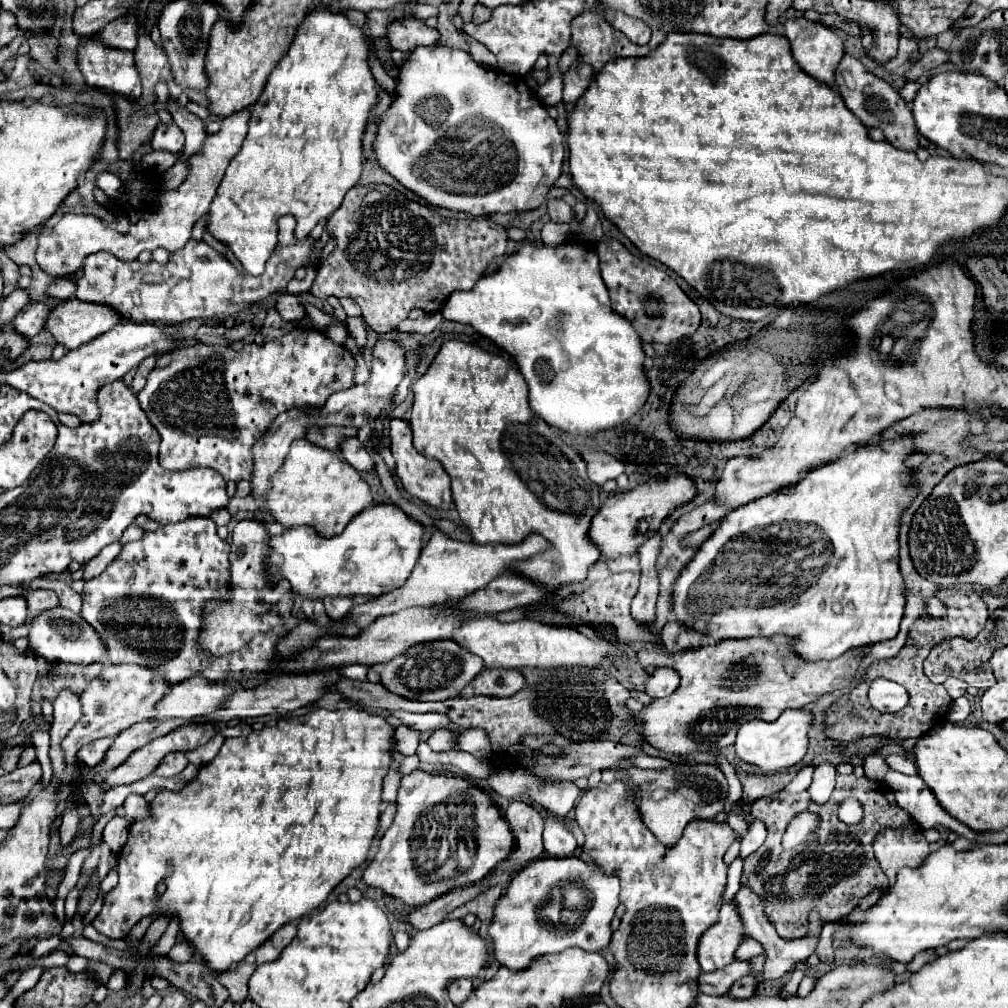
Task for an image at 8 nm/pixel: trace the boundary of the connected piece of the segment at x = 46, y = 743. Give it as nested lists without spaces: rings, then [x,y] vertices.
[[[49,730],[46,732],[34,732],[32,736],[32,743],[36,748],[36,760],[42,766],[42,781],[41,786],[45,788],[52,776],[51,761],[49,757],[50,748],[50,734]]]

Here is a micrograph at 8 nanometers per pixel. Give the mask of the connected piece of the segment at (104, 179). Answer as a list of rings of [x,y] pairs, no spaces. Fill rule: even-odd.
[[[102,172],[96,180],[96,187],[111,198],[116,198],[123,184],[119,177],[111,172]]]

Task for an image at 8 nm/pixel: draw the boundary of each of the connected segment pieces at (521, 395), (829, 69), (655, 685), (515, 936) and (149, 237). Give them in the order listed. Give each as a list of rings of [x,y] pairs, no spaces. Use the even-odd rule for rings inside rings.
[[[448,340],[442,344],[440,352],[436,354],[434,362],[430,364],[428,372],[412,386],[414,390],[414,404],[412,404],[410,426],[412,428],[413,444],[418,448],[418,452],[436,458],[442,462],[444,470],[448,472],[448,476],[452,478],[452,494],[454,494],[454,502],[458,508],[458,514],[462,518],[462,522],[470,528],[474,542],[478,544],[492,544],[492,542],[500,542],[500,544],[518,544],[520,540],[524,540],[530,532],[538,532],[542,534],[546,540],[552,542],[552,550],[532,556],[530,560],[516,564],[516,572],[524,574],[526,578],[540,582],[548,588],[564,588],[564,586],[572,586],[578,584],[586,578],[586,572],[590,568],[590,564],[600,560],[600,552],[594,548],[594,544],[590,544],[590,540],[586,540],[586,528],[590,526],[590,520],[594,516],[594,512],[598,510],[600,504],[600,486],[594,484],[588,474],[586,474],[586,462],[582,460],[580,454],[576,454],[570,446],[566,446],[566,442],[562,440],[562,436],[558,432],[554,432],[544,420],[536,420],[536,414],[530,410],[528,406],[528,388],[526,388],[526,380],[518,368],[518,364],[506,356],[504,352],[488,352],[484,350],[478,342],[462,342],[462,340]]]
[[[788,18],[784,24],[782,24],[782,30],[784,30],[784,36],[790,40],[790,46],[792,46],[792,56],[796,60],[796,64],[808,72],[810,76],[814,76],[816,80],[828,84],[828,86],[834,86],[834,70],[844,54],[844,44],[840,40],[840,36],[836,36],[830,28],[826,28],[824,24],[820,22],[812,22],[808,18]]]
[[[662,666],[646,680],[646,694],[650,698],[666,698],[680,686],[680,674],[674,668]]]
[[[576,856],[568,858],[538,858],[536,862],[528,864],[518,876],[512,878],[506,894],[498,900],[496,912],[494,912],[494,924],[490,926],[492,936],[492,950],[496,960],[510,968],[510,970],[522,970],[528,968],[528,964],[542,954],[562,952],[566,948],[578,946],[588,952],[602,952],[608,964],[614,968],[612,954],[606,950],[610,942],[610,922],[614,918],[614,910],[618,908],[618,892],[620,892],[620,878],[612,872],[606,874],[596,862],[584,862]],[[572,884],[576,890],[582,890],[586,898],[582,904],[572,908],[568,920],[562,920],[558,924],[544,922],[540,918],[540,910],[546,908],[552,900],[552,892],[556,888],[564,888]]]
[[[248,110],[226,116],[222,120],[220,130],[212,134],[210,140],[206,140],[206,148],[202,148],[202,152],[194,156],[194,160],[190,160],[190,176],[184,180],[184,184],[172,192],[164,192],[158,206],[146,212],[138,222],[132,222],[126,234],[108,228],[102,222],[102,218],[92,214],[64,214],[54,224],[54,228],[52,224],[46,224],[40,230],[40,238],[38,238],[38,250],[36,250],[38,266],[52,276],[68,276],[82,268],[86,256],[100,250],[106,250],[126,262],[136,260],[142,250],[152,252],[158,246],[166,248],[168,252],[176,252],[190,240],[194,222],[208,212],[216,188],[224,176],[224,170],[230,158],[240,150],[246,132],[248,132]]]

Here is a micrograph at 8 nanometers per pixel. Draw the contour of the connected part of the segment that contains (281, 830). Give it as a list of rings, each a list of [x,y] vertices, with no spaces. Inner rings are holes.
[[[312,710],[306,716],[298,718],[282,718],[274,726],[264,726],[262,730],[252,732],[246,738],[226,738],[220,754],[206,766],[198,770],[198,776],[188,782],[182,790],[170,792],[162,790],[152,800],[152,820],[142,820],[130,826],[128,842],[118,854],[118,874],[120,882],[118,886],[106,896],[102,910],[98,912],[96,930],[108,938],[124,938],[128,930],[142,918],[150,916],[154,908],[160,910],[160,914],[180,916],[180,932],[184,938],[196,948],[196,954],[200,954],[212,970],[224,972],[232,964],[240,962],[250,954],[254,948],[258,948],[268,936],[272,936],[280,926],[286,922],[298,920],[304,914],[316,910],[332,892],[332,888],[342,882],[356,866],[360,866],[370,850],[370,844],[378,832],[380,822],[380,804],[382,804],[382,782],[388,772],[388,764],[392,758],[392,746],[394,746],[394,726],[386,722],[384,716],[378,716],[368,710]],[[160,880],[166,880],[166,892],[158,896],[156,886]]]

